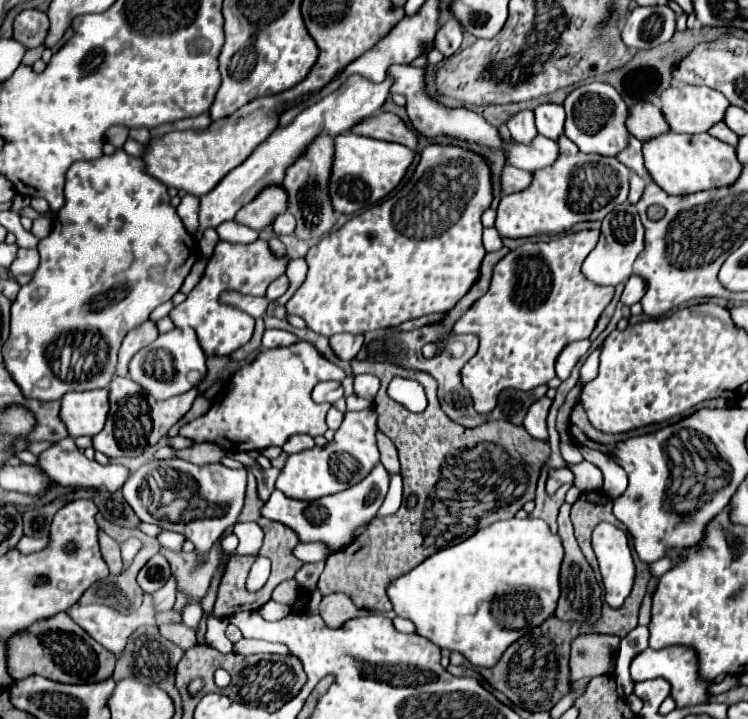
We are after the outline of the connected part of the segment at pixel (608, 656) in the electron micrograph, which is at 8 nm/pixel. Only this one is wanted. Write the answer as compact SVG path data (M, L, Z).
M582 635L574 639L569 663L572 679L612 675L616 669L618 647L620 639L616 635Z

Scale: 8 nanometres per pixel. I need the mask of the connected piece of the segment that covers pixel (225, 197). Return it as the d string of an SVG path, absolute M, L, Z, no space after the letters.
M358 75L350 77L338 91L330 93L320 103L298 113L290 125L278 127L266 141L262 141L254 149L254 153L242 165L238 165L234 171L230 171L230 175L226 175L210 193L200 197L200 211L198 211L200 225L194 231L194 237L200 241L208 227L218 227L224 221L234 219L236 213L246 203L254 201L260 195L260 191L264 191L266 187L282 187L282 181L286 177L286 169L306 153L306 149L310 147L310 143L316 137L320 137L320 135L338 137L342 133L352 131L352 127L358 125L360 121L378 113L382 103L388 97L390 83L392 83L390 77L386 77L382 83L370 83L368 79L362 79Z

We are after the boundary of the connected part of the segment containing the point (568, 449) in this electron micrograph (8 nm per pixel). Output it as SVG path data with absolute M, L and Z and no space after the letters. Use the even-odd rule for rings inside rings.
M560 445L560 451L562 451L562 457L566 459L568 465L576 465L582 461L582 455L580 455L578 447L574 447L574 445Z

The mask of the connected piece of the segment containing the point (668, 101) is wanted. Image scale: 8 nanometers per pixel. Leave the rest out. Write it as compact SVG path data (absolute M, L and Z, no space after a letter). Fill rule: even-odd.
M674 85L660 95L660 101L662 101L662 113L666 121L670 123L670 129L674 133L688 133L688 135L708 133L710 127L724 121L726 109L730 107L728 99L722 93L718 93L716 89L694 87L694 85L682 85L682 87Z

